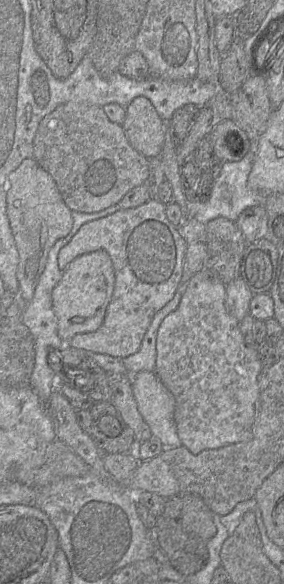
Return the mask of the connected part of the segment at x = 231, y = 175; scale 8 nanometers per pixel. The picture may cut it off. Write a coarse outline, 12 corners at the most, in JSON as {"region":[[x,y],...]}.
{"region":[[254,150],[237,162],[221,162],[206,201],[187,198],[186,217],[206,224],[235,222],[265,194],[248,177]]}

